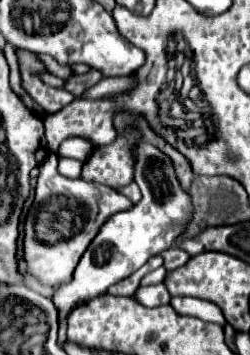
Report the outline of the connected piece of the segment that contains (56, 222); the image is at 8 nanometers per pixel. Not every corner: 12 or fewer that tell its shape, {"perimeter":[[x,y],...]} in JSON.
{"perimeter":[[51,152],[25,220],[29,272],[67,284],[105,220],[133,202],[59,176]]}

